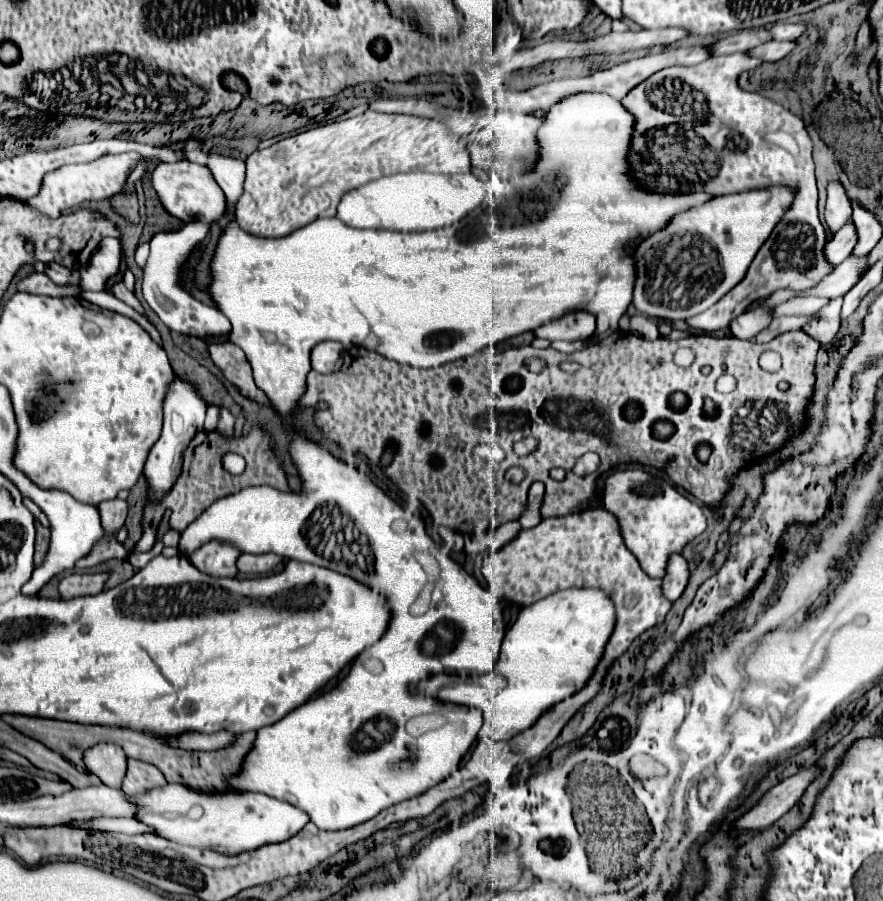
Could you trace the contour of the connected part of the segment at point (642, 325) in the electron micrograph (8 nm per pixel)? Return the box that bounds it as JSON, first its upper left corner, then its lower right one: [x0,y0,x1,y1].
[630,315,660,339]

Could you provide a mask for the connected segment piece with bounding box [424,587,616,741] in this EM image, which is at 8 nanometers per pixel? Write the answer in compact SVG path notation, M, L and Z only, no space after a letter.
M572 587L564 591L556 591L528 607L520 609L516 623L510 627L502 641L500 657L494 669L482 677L468 677L468 675L438 675L424 683L424 691L428 695L468 707L480 707L484 713L484 737L494 741L510 741L514 735L522 733L524 729L536 725L536 721L552 709L556 703L572 697L574 693L582 691L590 677L594 675L600 659L604 657L604 649L610 641L610 635L616 625L616 607L612 599L602 589L586 589L586 587Z

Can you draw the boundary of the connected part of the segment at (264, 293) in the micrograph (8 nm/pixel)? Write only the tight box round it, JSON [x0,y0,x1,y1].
[210,93,712,419]

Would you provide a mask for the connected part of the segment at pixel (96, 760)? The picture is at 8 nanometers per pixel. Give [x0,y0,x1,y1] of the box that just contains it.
[84,743,126,789]

